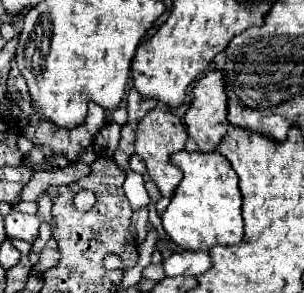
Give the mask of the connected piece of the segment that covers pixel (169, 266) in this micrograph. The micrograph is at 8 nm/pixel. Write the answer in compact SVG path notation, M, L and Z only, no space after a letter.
M181 250L163 262L167 276L201 276L211 268L211 256L203 250Z

